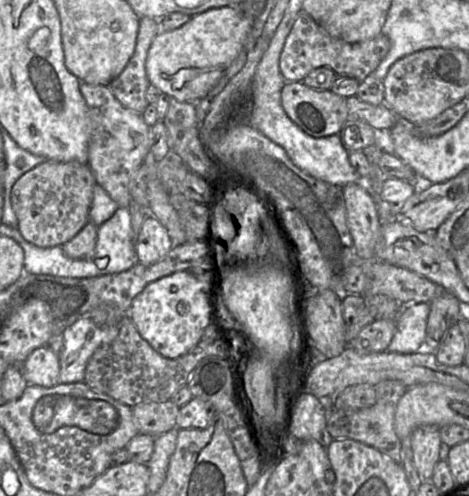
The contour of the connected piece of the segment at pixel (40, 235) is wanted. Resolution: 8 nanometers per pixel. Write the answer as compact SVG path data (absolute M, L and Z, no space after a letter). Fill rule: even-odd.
M46 160L24 173L10 192L17 229L25 240L41 248L61 246L89 221L96 180L88 164Z

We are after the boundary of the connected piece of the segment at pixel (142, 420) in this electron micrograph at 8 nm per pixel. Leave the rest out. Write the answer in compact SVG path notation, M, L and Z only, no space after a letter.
M171 400L147 402L132 408L132 414L139 433L161 435L176 427L179 407Z

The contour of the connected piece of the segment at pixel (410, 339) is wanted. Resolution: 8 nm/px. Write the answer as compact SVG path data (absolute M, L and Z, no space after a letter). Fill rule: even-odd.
M429 302L404 305L396 319L396 331L385 351L412 354L424 349Z

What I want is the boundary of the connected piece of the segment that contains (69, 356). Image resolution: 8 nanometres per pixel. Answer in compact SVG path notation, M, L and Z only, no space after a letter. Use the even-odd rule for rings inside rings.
M88 316L67 327L59 353L59 384L84 382L86 366L93 353L110 344L118 333L118 325L96 324Z

